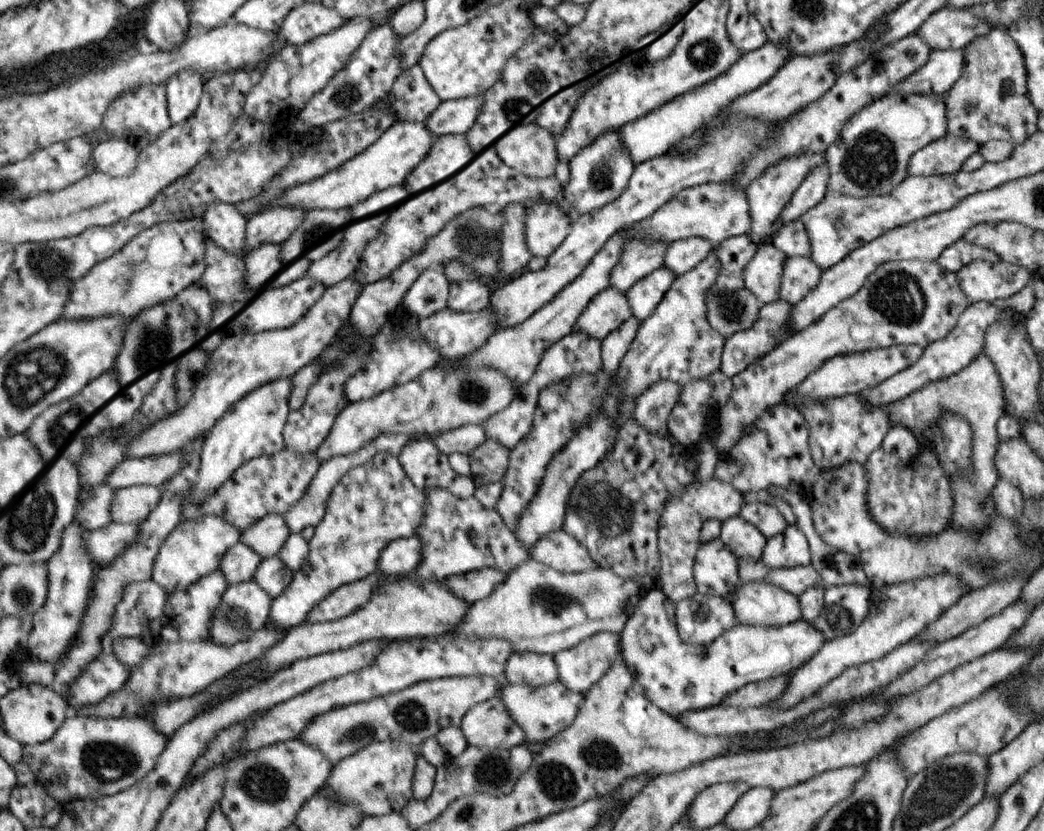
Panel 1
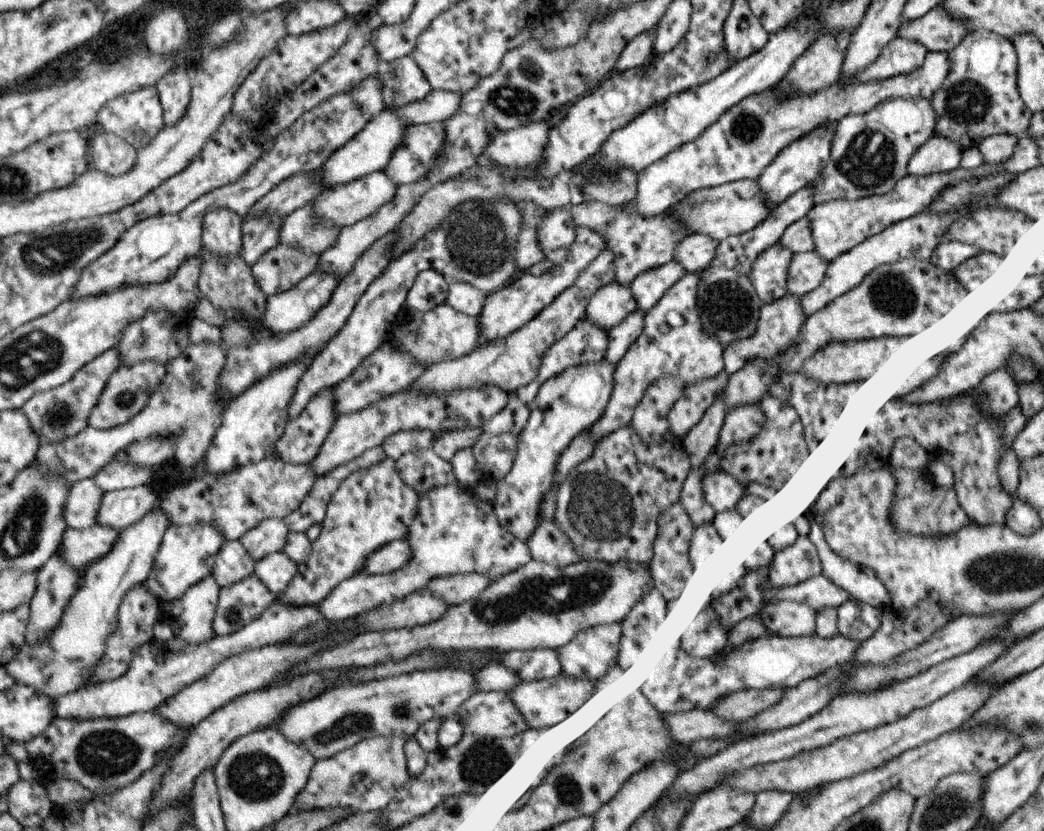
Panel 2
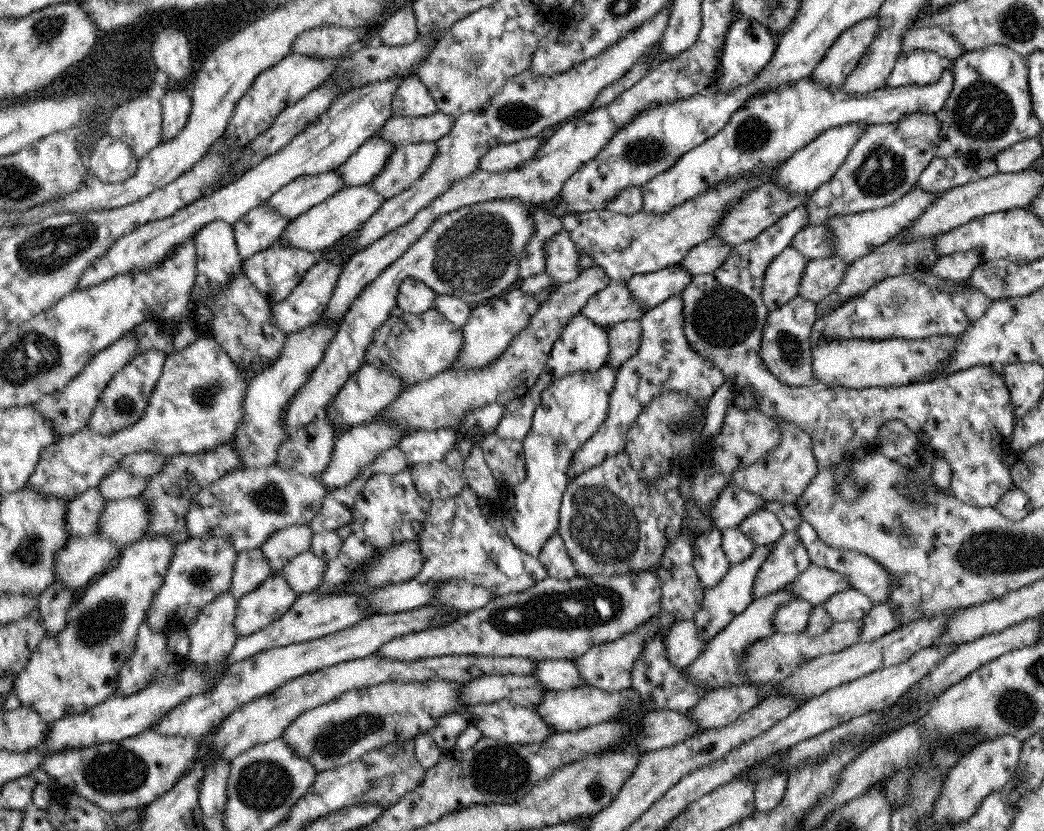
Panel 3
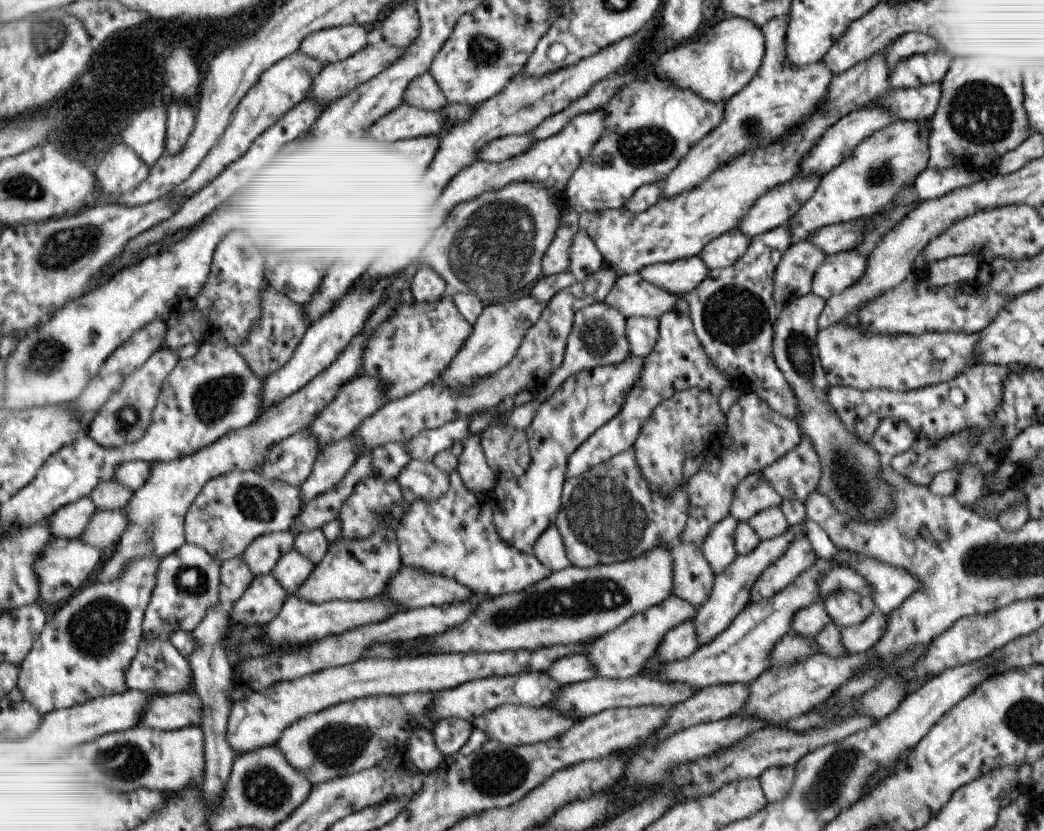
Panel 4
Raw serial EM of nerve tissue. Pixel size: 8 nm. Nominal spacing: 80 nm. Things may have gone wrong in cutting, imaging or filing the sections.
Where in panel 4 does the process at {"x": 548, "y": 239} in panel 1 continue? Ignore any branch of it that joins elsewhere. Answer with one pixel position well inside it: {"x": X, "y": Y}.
{"x": 584, "y": 260}

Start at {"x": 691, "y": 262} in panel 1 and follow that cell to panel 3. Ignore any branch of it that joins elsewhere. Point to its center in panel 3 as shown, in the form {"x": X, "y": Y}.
{"x": 704, "y": 258}

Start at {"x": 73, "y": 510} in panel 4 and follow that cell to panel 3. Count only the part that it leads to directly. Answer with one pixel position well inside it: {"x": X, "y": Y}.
{"x": 85, "y": 513}

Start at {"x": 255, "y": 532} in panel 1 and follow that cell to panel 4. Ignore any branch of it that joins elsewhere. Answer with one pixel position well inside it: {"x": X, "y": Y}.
{"x": 263, "y": 554}

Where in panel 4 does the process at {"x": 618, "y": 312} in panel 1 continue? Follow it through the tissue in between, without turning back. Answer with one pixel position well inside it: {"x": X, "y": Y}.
{"x": 631, "y": 295}

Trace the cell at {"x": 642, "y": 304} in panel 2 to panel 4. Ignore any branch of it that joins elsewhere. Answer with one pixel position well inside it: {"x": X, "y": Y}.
{"x": 680, "y": 276}

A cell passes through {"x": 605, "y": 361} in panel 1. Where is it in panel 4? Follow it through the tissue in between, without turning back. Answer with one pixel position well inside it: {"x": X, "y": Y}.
{"x": 641, "y": 333}

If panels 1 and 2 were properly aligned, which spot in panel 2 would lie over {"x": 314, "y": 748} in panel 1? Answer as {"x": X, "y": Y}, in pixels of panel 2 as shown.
{"x": 305, "y": 740}

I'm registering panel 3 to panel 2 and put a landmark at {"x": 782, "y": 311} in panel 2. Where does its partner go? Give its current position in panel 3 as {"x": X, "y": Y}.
{"x": 782, "y": 319}

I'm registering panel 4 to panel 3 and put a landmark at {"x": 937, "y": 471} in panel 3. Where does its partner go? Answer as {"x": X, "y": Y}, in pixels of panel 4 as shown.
{"x": 934, "y": 475}

